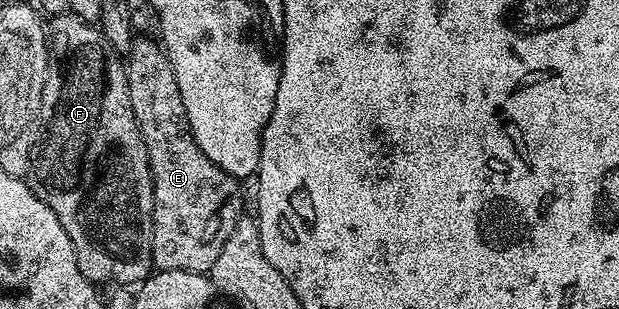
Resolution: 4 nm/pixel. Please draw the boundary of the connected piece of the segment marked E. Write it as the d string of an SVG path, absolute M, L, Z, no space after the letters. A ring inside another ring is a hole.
M138 36L129 48L125 67L129 80L131 111L135 111L153 176L153 263L158 270L174 269L208 274L215 259L219 259L219 251L223 251L223 243L229 238L231 231L235 231L243 216L242 182L227 175L227 171L215 167L215 163L211 163L211 159L207 159L203 151L199 151L199 143L195 143L187 111L183 107L183 95L179 95L179 83L175 83L175 71L171 71L171 63L164 48L154 38L153 41L149 37Z

